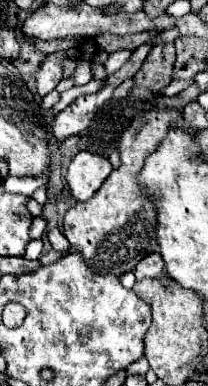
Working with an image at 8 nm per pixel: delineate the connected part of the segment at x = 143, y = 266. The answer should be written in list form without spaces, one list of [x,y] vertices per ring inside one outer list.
[[[150,253],[148,257],[144,257],[136,269],[134,269],[134,275],[138,281],[142,279],[148,279],[148,277],[160,277],[164,271],[164,261],[160,257],[160,253]]]

